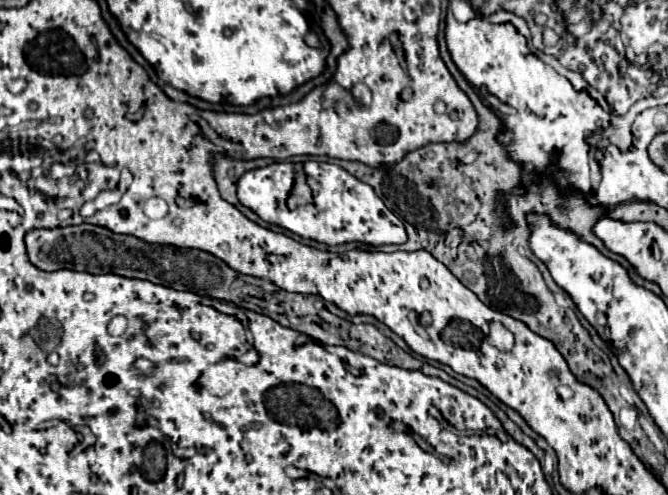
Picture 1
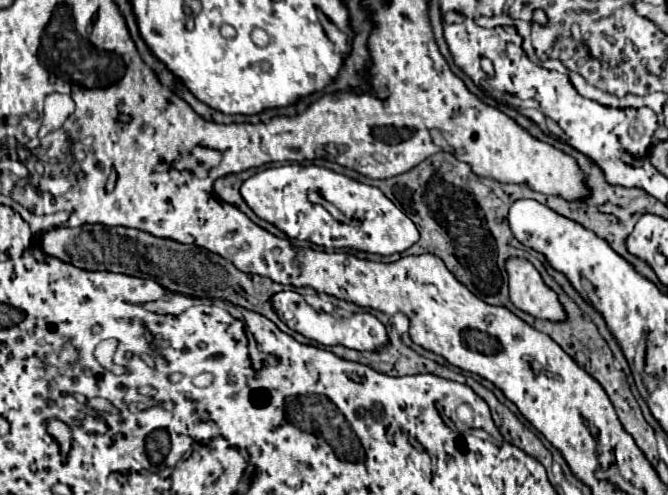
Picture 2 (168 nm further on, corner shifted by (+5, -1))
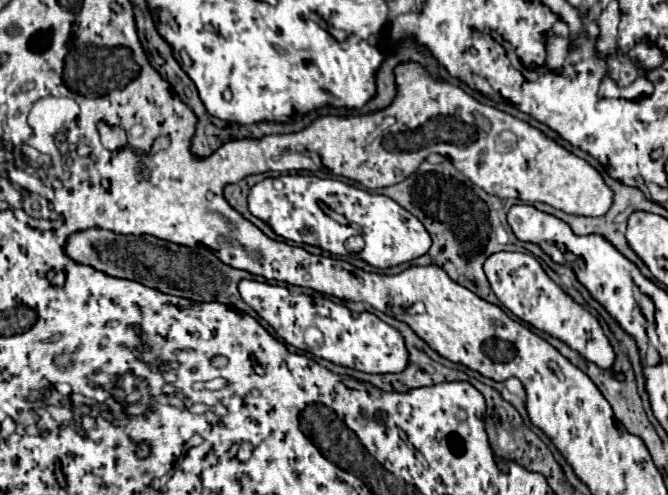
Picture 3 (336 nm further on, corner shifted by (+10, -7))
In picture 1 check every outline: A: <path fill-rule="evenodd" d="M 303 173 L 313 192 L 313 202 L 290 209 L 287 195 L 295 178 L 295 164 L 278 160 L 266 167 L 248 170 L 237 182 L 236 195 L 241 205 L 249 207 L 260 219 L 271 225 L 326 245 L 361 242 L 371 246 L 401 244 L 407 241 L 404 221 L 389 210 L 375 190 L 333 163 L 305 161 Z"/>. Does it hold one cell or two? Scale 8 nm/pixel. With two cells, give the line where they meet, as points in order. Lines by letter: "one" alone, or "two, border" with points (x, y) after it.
A: one

